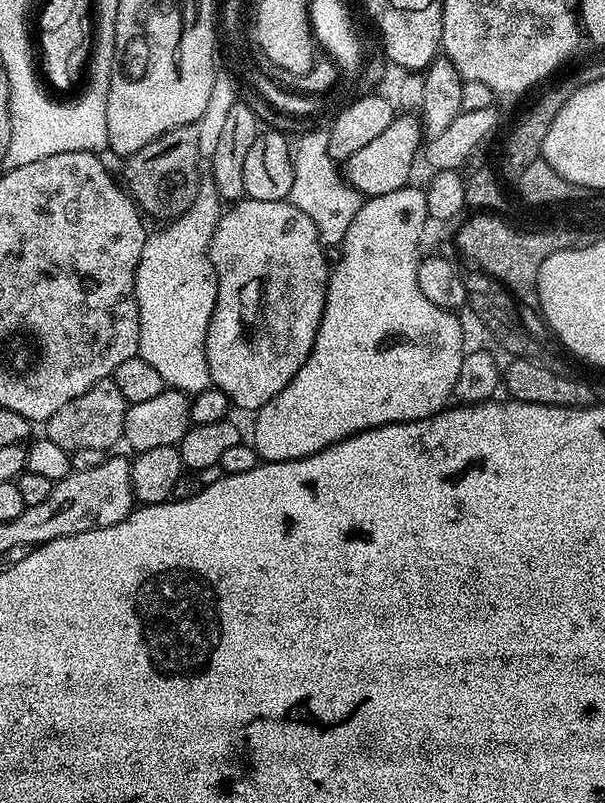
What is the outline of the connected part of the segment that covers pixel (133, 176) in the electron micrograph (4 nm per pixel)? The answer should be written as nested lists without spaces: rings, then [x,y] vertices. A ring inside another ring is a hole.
[[[181,124],[180,127],[162,134],[157,140],[151,140],[145,148],[123,161],[122,180],[126,185],[126,191],[136,201],[145,217],[153,216],[156,220],[164,220],[160,222],[171,222],[196,201],[198,195],[196,183],[200,180],[200,132],[198,129],[199,127],[191,124]]]

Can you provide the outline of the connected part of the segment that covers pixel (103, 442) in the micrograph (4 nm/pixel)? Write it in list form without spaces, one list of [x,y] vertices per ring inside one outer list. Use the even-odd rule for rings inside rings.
[[[115,379],[99,380],[86,394],[66,402],[58,414],[43,421],[43,435],[50,442],[62,446],[69,454],[78,450],[102,450],[107,453],[121,443],[124,435],[124,418],[128,409],[127,402],[122,398],[122,390],[118,390]]]

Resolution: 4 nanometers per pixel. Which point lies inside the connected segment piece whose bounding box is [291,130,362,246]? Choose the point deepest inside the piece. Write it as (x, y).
(332, 202)

